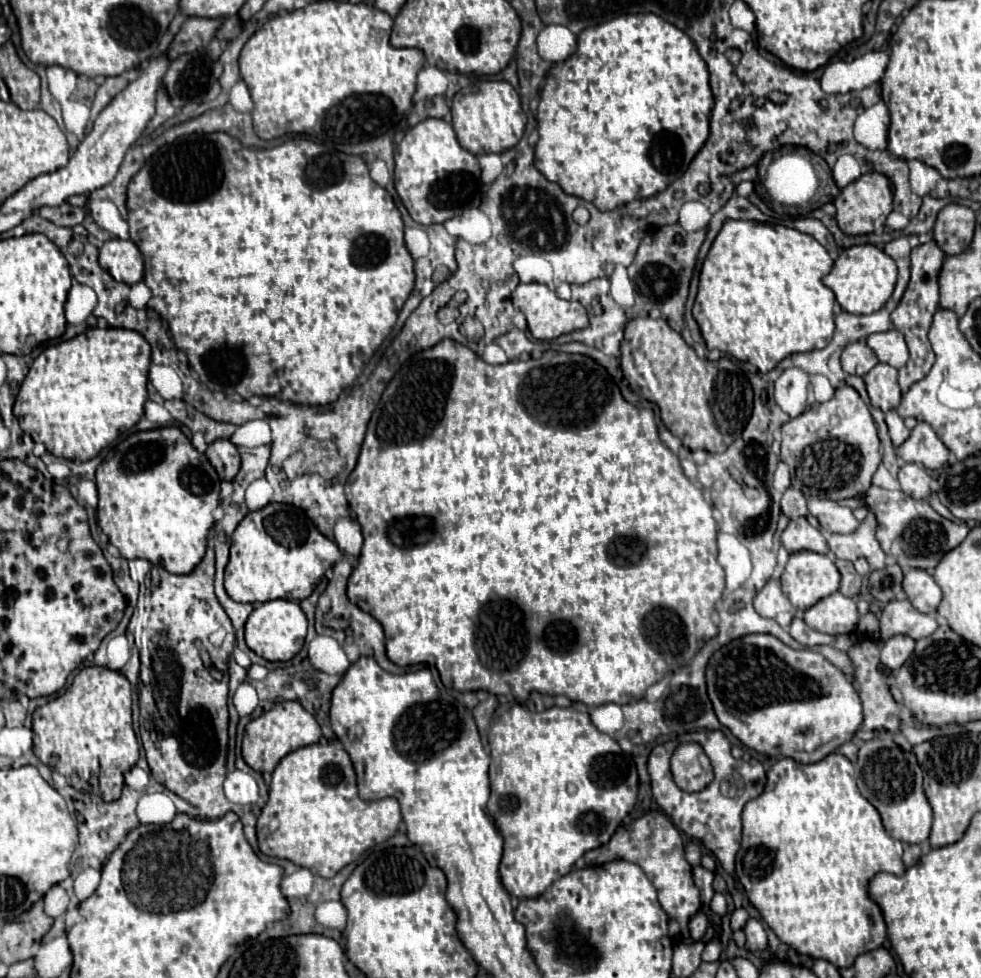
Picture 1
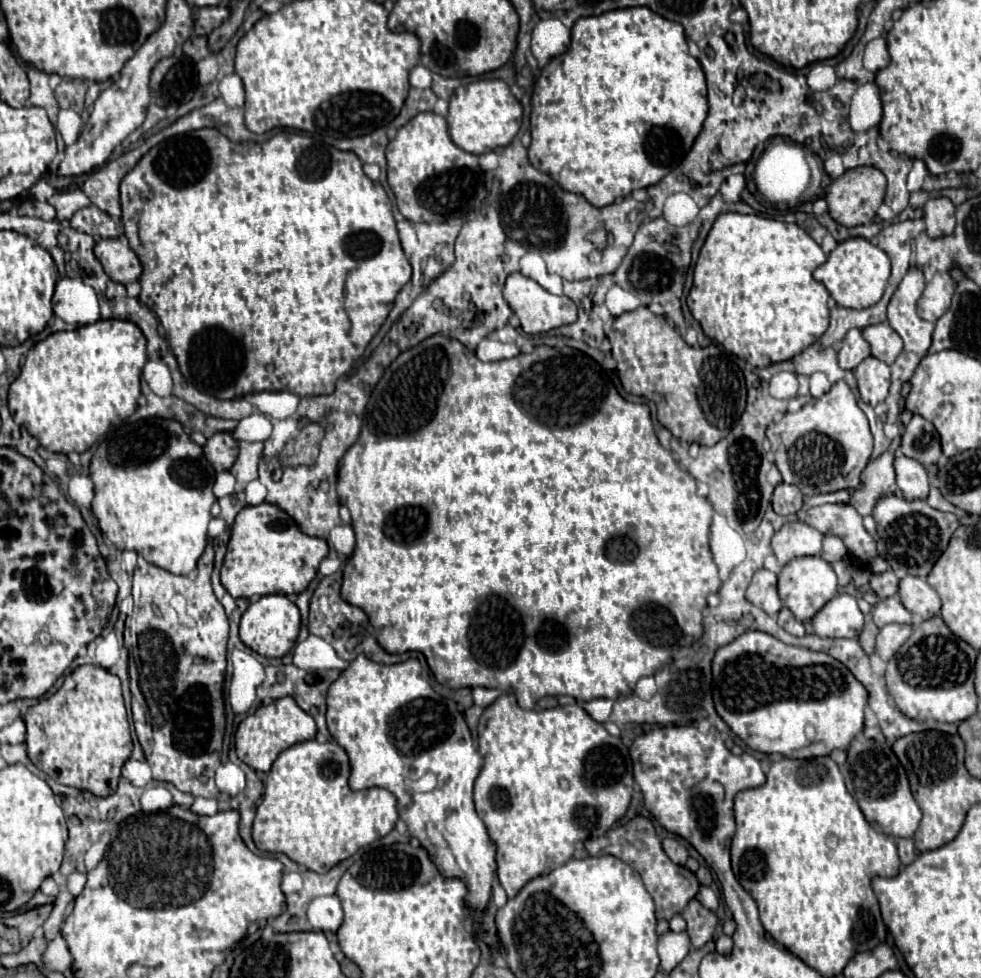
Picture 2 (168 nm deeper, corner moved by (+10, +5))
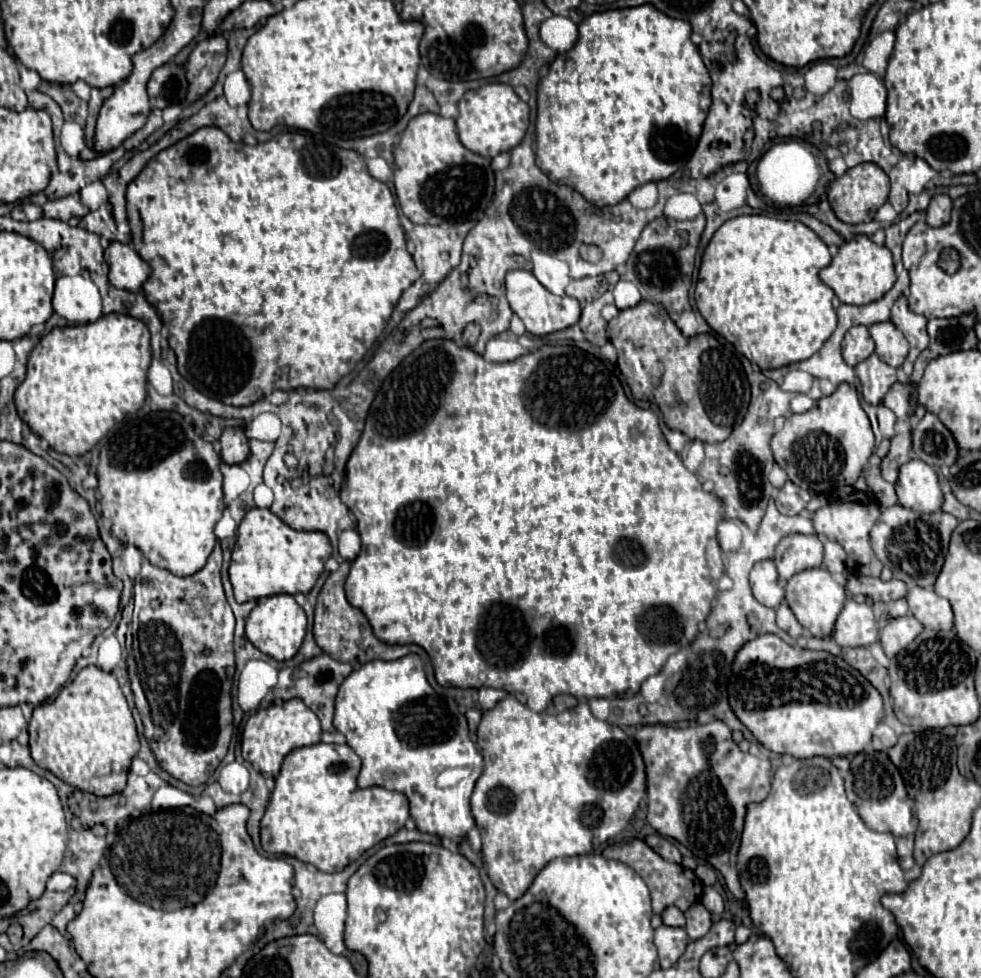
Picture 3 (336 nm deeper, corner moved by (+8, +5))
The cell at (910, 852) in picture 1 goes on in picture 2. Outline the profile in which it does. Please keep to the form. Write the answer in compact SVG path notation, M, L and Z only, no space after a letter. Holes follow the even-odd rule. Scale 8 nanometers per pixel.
M898 839L896 845L898 845L898 855L900 855L902 865L910 865L910 863L916 859L914 841L912 841L912 839Z

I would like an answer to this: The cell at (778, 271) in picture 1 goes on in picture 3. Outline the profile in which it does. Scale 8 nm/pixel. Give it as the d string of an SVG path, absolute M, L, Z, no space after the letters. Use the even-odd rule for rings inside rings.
M752 214L752 215L740 215L734 217L734 219L728 219L720 229L718 233L714 233L714 237L710 239L704 255L702 255L702 265L700 265L700 273L698 273L698 285L696 285L696 307L698 311L702 313L702 317L706 319L706 323L718 333L722 335L726 341L730 341L738 353L742 353L748 361L752 363L758 363L760 369L778 369L778 367L784 367L784 365L790 365L790 363L798 363L798 361L804 361L808 359L810 355L814 355L822 345L824 341L834 333L836 329L836 311L832 307L832 299L834 299L834 291L824 285L820 279L818 279L818 271L822 267L826 267L830 263L832 255L826 247L826 243L812 231L808 229L804 223L800 221L782 220L772 215L766 214Z

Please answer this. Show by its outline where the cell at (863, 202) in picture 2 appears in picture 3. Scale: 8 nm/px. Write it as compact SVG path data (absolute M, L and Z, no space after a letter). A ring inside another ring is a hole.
M860 163L830 183L828 201L840 221L852 223L852 225L870 223L874 219L876 211L886 203L888 191L890 191L888 175L876 163Z

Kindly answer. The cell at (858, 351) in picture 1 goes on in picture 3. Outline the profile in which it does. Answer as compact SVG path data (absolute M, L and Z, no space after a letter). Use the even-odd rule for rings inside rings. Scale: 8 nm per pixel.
M858 325L852 327L842 343L842 357L850 367L856 367L860 361L870 357L874 353L874 341L868 333L868 327Z

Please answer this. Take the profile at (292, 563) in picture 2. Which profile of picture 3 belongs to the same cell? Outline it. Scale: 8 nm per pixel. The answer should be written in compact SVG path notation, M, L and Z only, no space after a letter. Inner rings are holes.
M250 509L238 525L236 545L232 549L230 583L238 603L272 597L280 593L308 593L318 575L324 571L324 561L330 557L330 539L320 531L296 531L288 527L270 509Z

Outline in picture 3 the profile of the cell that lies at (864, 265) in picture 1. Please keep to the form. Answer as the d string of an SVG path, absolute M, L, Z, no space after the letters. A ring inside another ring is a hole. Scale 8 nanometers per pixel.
M856 235L854 239L840 245L832 263L820 271L820 279L836 293L842 303L868 305L890 291L896 281L892 253L884 245L870 241L866 235Z

